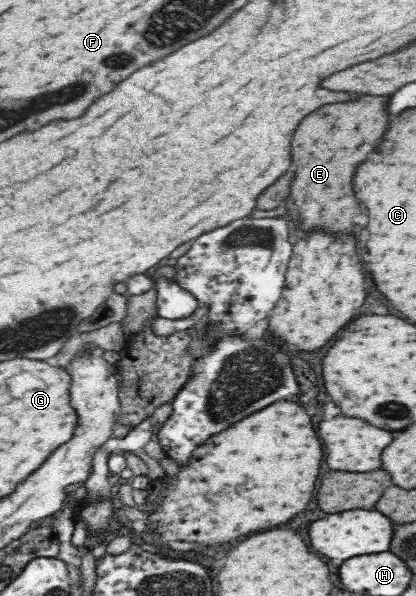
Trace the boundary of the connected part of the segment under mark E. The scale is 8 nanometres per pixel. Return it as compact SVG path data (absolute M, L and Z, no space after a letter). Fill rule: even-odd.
M360 95L354 101L326 105L308 115L294 133L294 165L296 179L292 183L292 195L302 219L295 225L298 231L326 227L332 231L344 231L360 215L360 203L354 193L354 173L370 153L378 151L380 141L388 129L390 97Z

